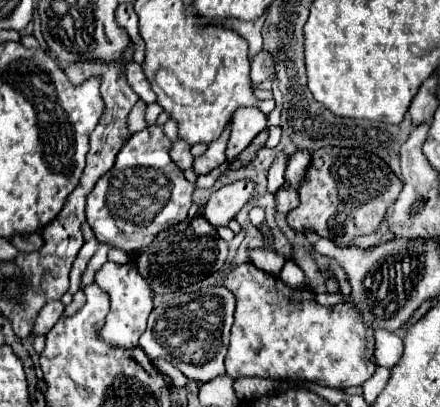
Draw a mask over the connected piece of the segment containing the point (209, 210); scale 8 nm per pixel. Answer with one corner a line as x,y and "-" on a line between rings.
238,179
230,185
220,187
210,195
210,199
204,205
204,217
214,225
228,225
230,219
236,217
236,213
252,199
252,193
256,189
254,179

